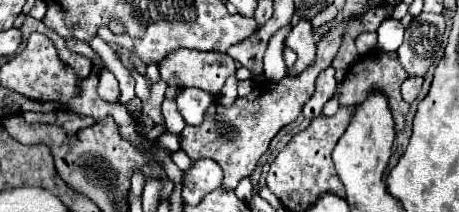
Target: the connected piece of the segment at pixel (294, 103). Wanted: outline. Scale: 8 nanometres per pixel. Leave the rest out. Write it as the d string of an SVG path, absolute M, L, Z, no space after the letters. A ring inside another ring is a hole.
M343 20L329 28L321 40L317 42L317 58L313 66L305 68L299 76L285 76L281 82L267 82L261 86L255 86L253 92L245 98L237 98L229 108L221 104L213 104L205 112L205 120L201 126L185 126L183 128L183 140L181 148L191 160L201 160L201 158L213 158L221 164L225 178L223 178L223 188L235 188L241 178L251 176L255 170L259 158L267 152L269 142L273 136L287 126L289 122L297 120L301 114L303 104L313 96L315 90L315 78L319 72L331 66L333 58L337 56L343 36L347 32L351 20Z

